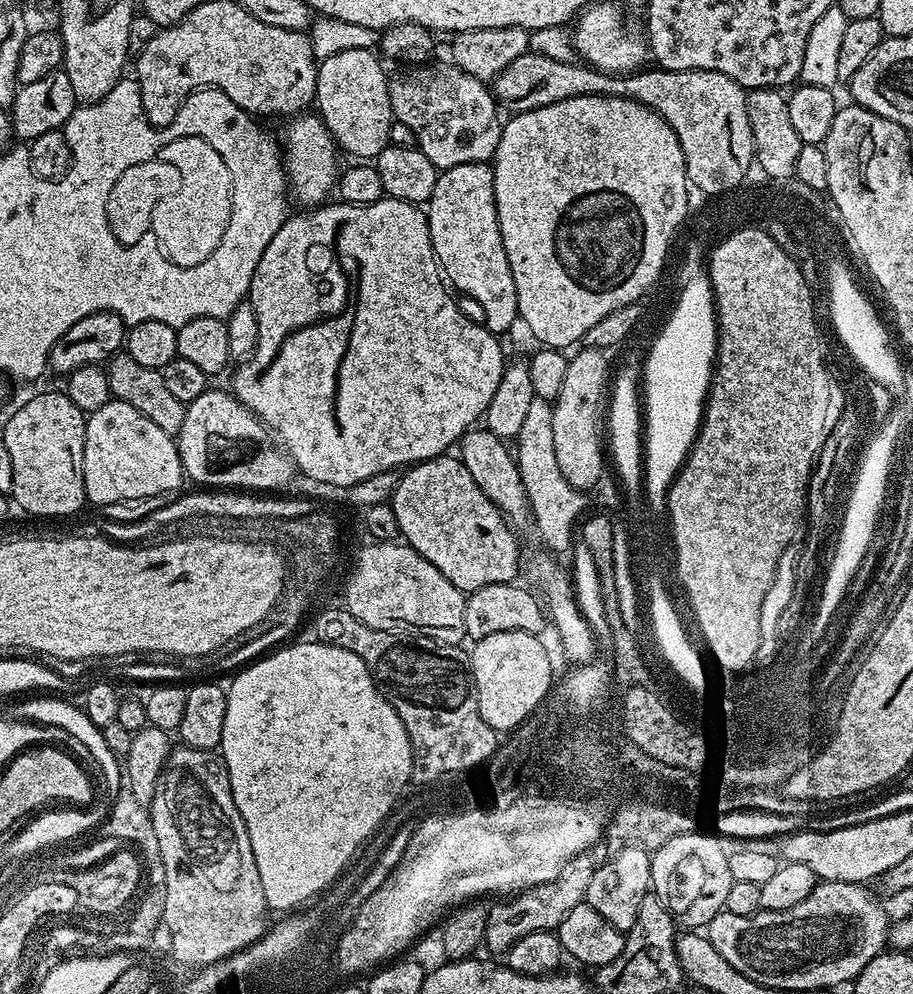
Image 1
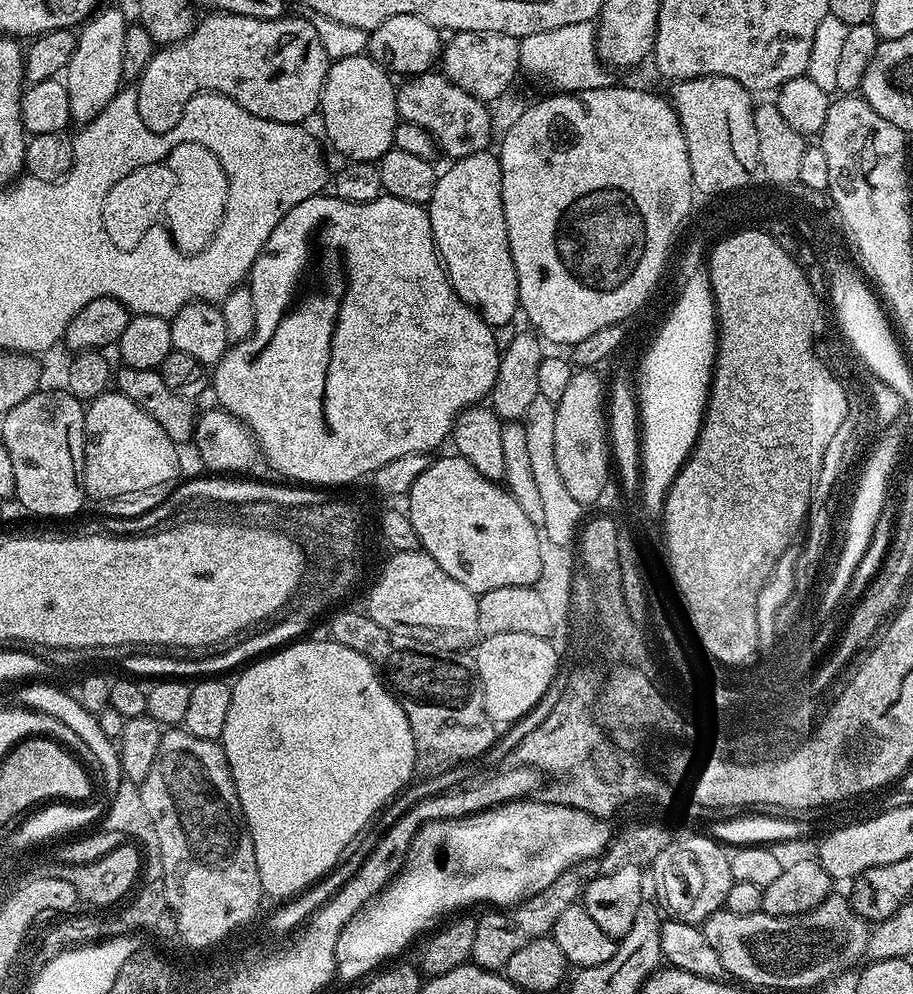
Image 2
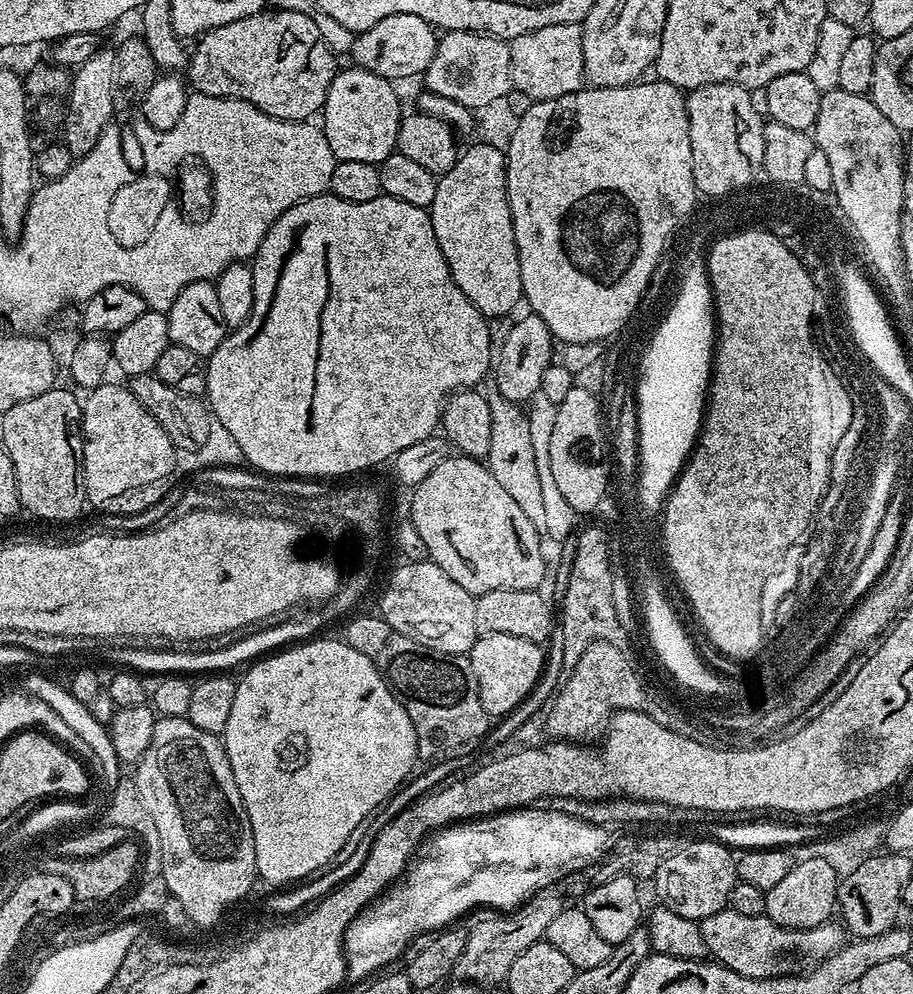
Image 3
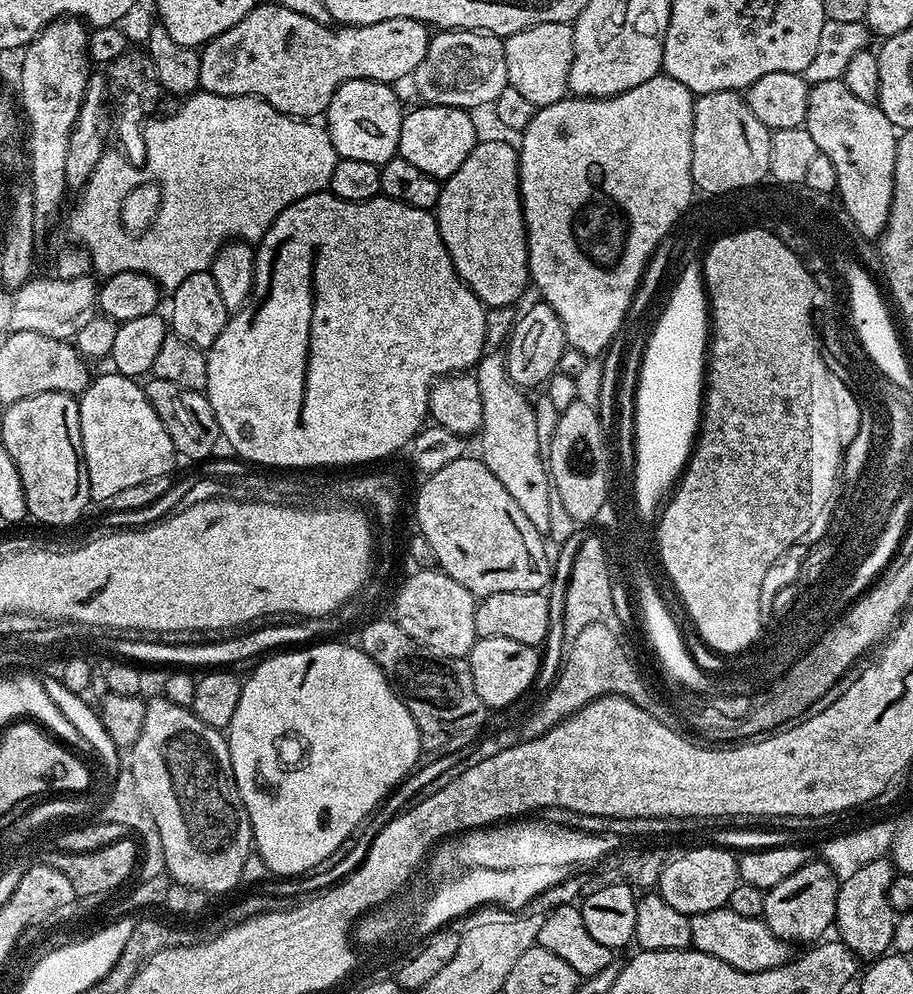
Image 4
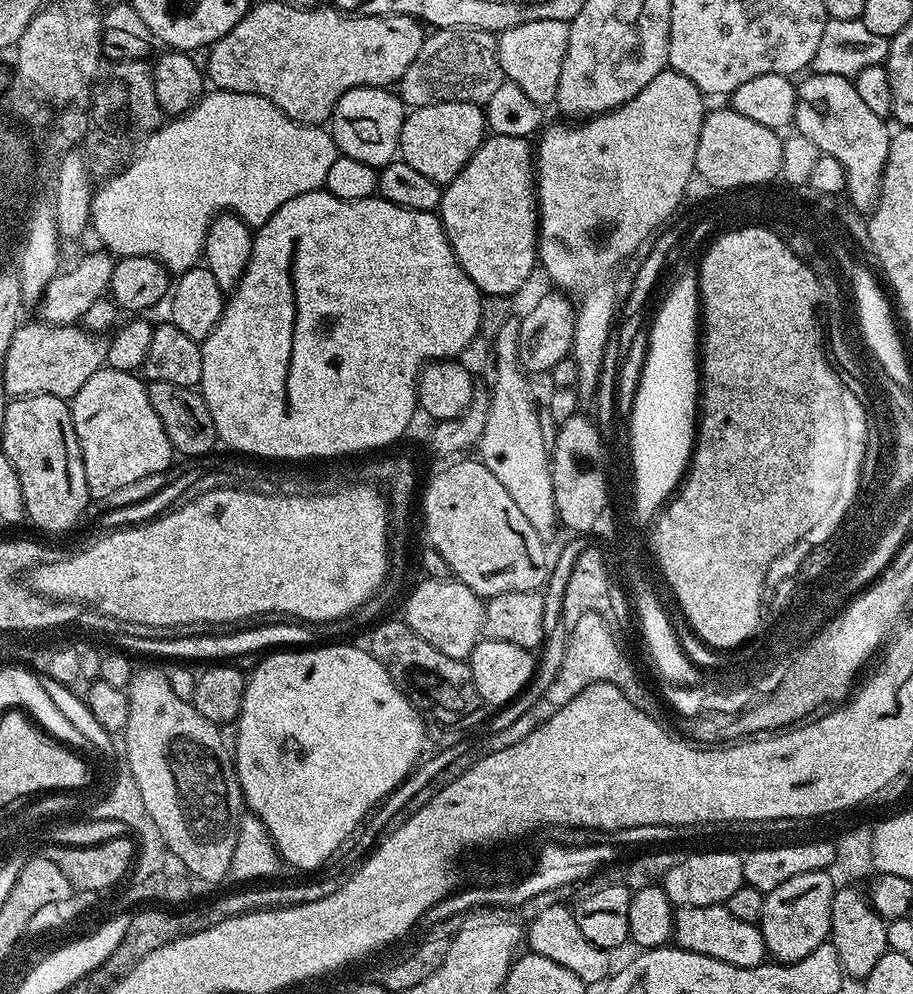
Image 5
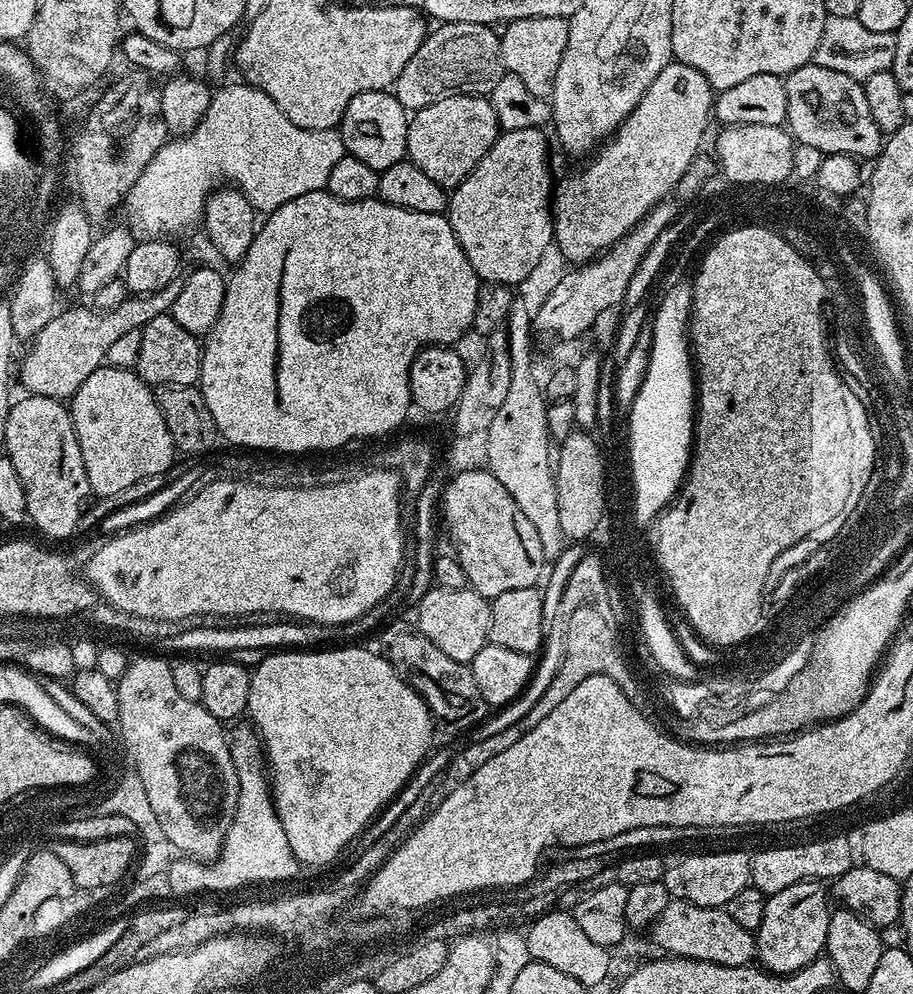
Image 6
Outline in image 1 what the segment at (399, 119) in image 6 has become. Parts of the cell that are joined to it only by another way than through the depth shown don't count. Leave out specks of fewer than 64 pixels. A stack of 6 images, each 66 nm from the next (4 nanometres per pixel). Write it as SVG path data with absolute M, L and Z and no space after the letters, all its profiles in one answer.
M373 49L344 50L321 59L316 69L315 111L336 139L337 149L364 162L388 147L388 135L394 123L388 93L390 76L384 73L381 57L376 54Z

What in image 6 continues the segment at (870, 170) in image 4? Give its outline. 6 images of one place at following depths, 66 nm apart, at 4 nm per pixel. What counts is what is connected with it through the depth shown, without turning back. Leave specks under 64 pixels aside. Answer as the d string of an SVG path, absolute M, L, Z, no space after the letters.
M807 64L783 77L786 86L786 127L797 145L814 146L824 154L850 154L857 158L875 158L880 155L882 133L866 106L866 94L861 81L850 78L850 74L838 74L838 70L826 70L826 66Z

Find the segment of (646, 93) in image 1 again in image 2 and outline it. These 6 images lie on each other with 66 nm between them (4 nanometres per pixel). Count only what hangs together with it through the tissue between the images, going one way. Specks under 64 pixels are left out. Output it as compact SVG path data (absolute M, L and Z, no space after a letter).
M699 76L693 80L677 80L671 85L670 99L675 108L682 134L686 138L686 150L690 154L690 162L702 170L700 184L717 190L730 190L735 193L744 188L752 180L752 175L758 172L759 142L755 129L754 96L747 88L743 88L734 78L721 76Z

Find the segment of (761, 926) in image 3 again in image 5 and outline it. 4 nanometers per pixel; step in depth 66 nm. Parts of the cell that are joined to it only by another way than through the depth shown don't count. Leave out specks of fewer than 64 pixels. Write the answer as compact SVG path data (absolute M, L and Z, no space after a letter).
M722 904L677 907L672 917L672 940L677 948L685 948L694 954L706 954L706 958L718 958L718 962L726 962L730 966L753 968L766 960L759 927L734 918L734 914L730 914L730 910Z

